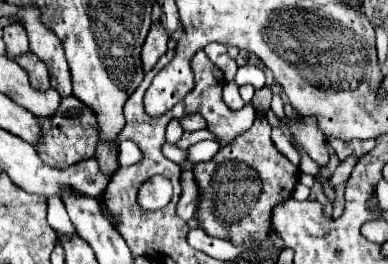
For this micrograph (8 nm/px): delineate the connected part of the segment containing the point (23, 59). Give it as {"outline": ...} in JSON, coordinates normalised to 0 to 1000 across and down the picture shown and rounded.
{"outline":[[[72,197],[67,212],[52,212],[41,235],[72,273],[77,318],[82,318],[88,333],[108,333],[108,341],[124,333],[124,258],[119,258],[119,242],[108,242],[82,197]]]}

